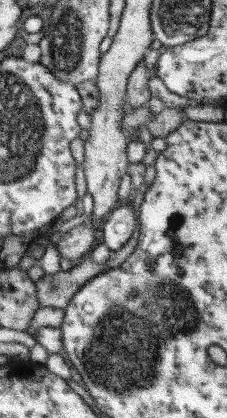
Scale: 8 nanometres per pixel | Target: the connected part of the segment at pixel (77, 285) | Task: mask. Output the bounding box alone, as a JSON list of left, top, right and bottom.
[37,183,150,309]

